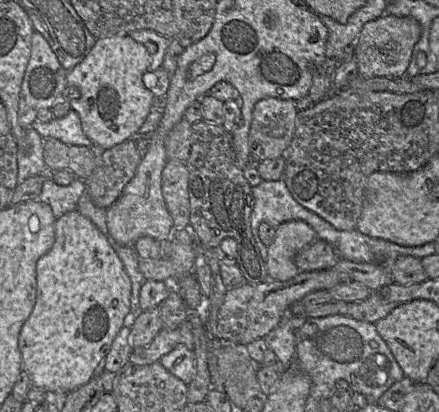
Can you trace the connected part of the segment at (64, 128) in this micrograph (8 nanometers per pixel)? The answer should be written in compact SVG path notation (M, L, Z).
M73 109L62 118L53 118L46 123L35 121L30 127L34 128L43 138L53 137L67 145L95 146L84 134L80 116Z

